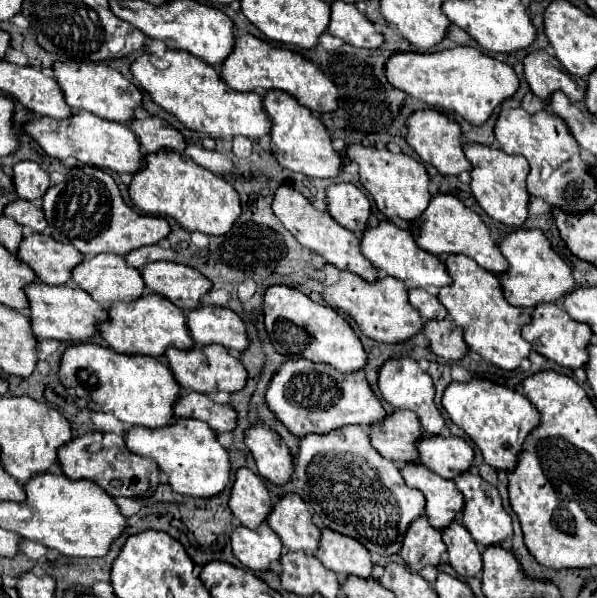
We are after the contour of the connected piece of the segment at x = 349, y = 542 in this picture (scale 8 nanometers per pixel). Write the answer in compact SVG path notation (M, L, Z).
M322 529L322 541L320 549L316 551L316 557L326 569L332 569L338 575L356 575L362 579L372 579L374 563L370 551L352 537Z

